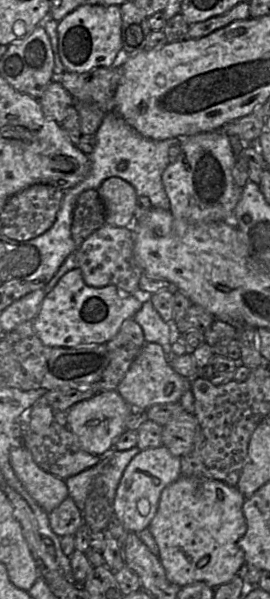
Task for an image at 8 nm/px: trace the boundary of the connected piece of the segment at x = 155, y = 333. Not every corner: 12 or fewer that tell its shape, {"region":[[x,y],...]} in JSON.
{"region":[[151,301],[142,303],[133,319],[146,343],[158,343],[168,363],[176,356],[170,327]]}

